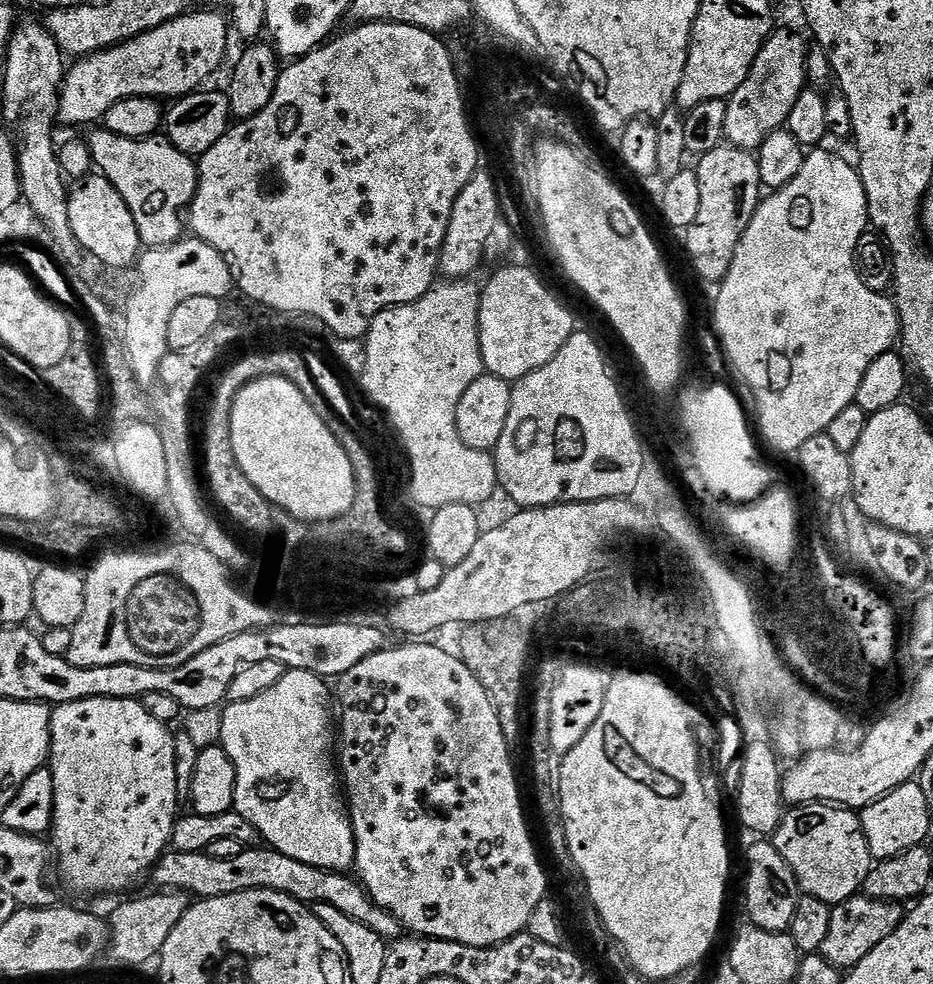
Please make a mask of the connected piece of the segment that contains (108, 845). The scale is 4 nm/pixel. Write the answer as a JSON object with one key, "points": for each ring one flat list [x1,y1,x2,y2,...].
{"points":[[86,698,78,702,57,704,52,708,52,754,50,767,54,778,54,818,50,833,50,848,60,859,60,876,76,892,124,892,140,879,147,877,156,867,160,857,169,851,172,828,178,819,176,775,174,774,174,736,152,712,143,708,140,700,122,698]]}

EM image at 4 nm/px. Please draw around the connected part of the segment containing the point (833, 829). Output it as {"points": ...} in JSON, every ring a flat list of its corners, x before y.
{"points":[[830,804,789,807,770,842,786,858,801,893,822,898,822,902,830,905,857,895,874,863,860,817,850,808]]}

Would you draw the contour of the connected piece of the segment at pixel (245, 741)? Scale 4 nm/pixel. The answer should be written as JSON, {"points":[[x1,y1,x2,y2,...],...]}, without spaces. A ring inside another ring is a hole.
{"points":[[290,668,285,671,284,676,270,690,257,694,255,698,246,698,246,702,231,702,223,709,224,717,220,720,219,743,226,750,230,762,234,762,236,771,236,803,234,811,242,814,246,822,254,822,261,841,267,847,286,854,286,858,298,858,298,862,306,862,310,866,325,868,331,872,347,873,356,863,356,839,352,829,352,818,349,809,346,807,345,797,342,795,342,780,338,775,338,760,334,755,338,740,334,735,334,712,328,707,333,707,334,696,330,691,329,681,323,676,314,674,310,670,298,670]]}

